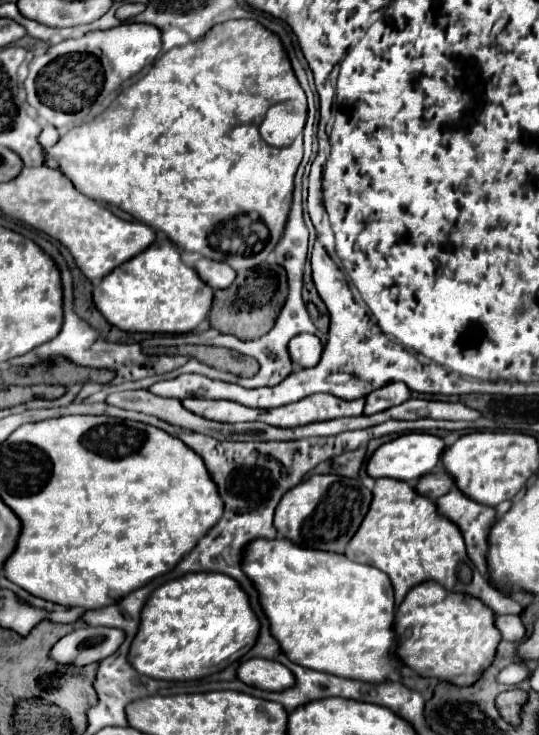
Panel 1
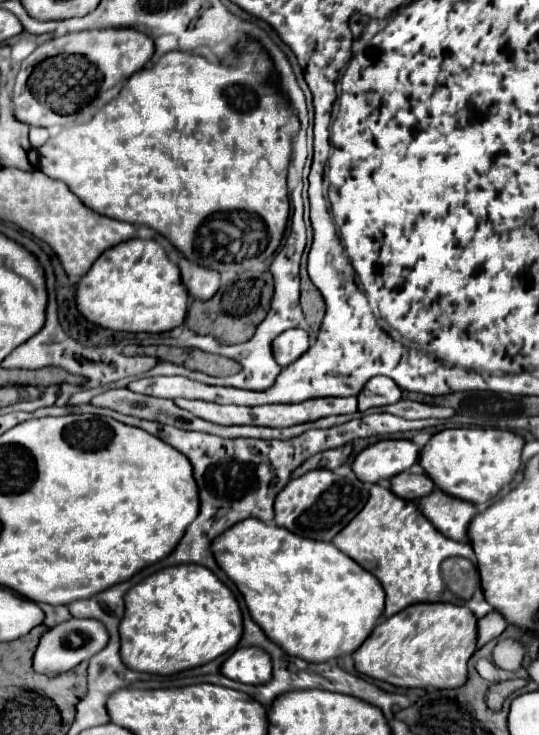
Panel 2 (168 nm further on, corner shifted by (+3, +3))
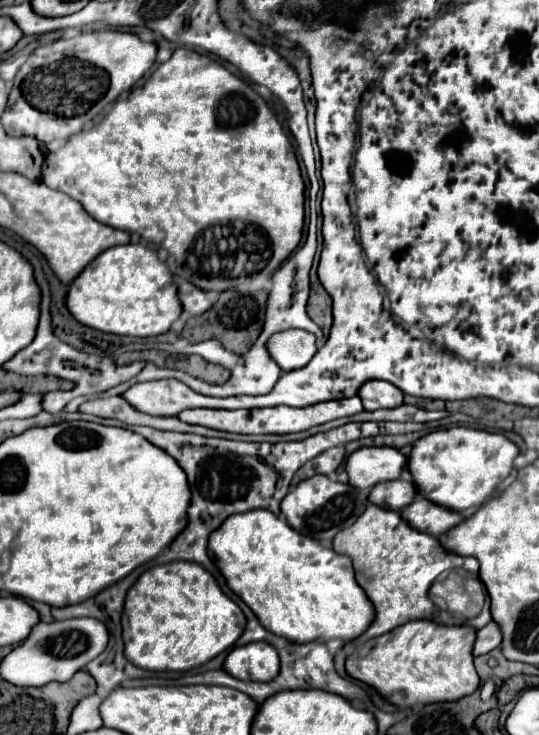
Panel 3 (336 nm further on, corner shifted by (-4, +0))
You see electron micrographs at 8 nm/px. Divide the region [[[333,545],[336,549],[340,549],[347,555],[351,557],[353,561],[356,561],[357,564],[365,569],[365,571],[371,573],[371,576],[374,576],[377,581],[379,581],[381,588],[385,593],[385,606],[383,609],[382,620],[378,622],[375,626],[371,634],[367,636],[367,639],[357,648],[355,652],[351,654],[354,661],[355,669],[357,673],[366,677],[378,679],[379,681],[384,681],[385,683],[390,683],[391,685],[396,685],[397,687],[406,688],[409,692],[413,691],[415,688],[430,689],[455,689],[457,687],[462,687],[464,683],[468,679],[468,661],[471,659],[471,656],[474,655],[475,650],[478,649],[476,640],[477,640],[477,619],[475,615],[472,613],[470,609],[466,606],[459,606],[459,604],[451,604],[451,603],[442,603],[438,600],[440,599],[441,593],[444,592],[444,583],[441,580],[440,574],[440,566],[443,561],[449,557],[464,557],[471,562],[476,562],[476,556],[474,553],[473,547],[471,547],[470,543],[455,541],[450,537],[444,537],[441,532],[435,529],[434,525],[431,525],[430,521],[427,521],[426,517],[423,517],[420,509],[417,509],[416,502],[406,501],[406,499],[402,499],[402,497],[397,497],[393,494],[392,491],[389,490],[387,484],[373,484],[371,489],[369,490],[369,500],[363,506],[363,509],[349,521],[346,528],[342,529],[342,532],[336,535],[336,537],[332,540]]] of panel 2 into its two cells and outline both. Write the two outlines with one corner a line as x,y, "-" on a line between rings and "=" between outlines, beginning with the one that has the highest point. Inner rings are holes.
383,483
372,485
363,509
332,542
336,549
343,551
379,581
385,593
383,619
416,603
438,602
445,590
440,574
445,559
458,556
476,562
470,543
444,537
423,517
416,502
397,497
=
427,602
410,605
392,617
378,622
367,639
351,654
357,673
378,679
397,687
406,688
409,692
415,688
455,689
462,687
468,679
468,661
478,649
477,619
470,609
459,604

